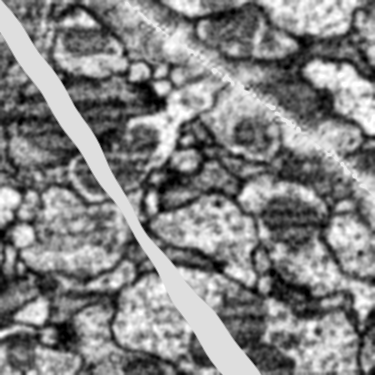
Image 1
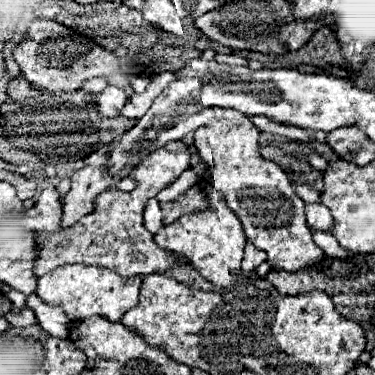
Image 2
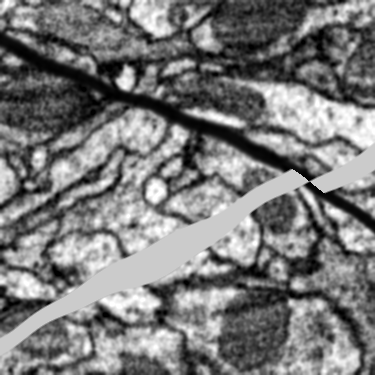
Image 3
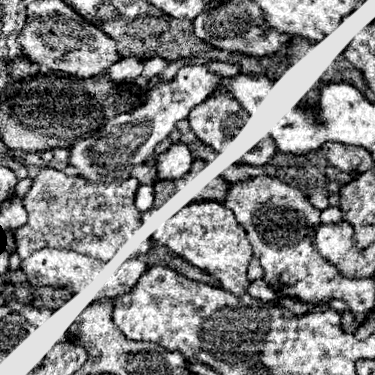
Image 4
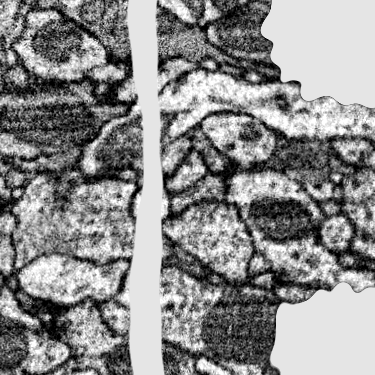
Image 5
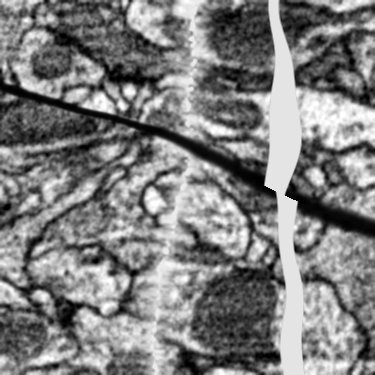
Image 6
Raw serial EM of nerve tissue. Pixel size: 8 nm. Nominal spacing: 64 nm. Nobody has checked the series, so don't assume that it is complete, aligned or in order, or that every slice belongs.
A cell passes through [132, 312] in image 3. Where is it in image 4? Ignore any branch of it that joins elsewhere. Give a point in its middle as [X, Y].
[63, 269]

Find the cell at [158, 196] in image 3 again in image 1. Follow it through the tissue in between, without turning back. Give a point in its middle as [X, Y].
[152, 202]

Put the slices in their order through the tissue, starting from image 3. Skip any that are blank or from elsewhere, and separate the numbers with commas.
3, 6, 2, 5, 4, 1

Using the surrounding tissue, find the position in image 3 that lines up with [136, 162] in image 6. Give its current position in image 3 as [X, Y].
[138, 145]

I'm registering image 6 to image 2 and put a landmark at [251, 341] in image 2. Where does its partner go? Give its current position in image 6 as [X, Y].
[245, 337]

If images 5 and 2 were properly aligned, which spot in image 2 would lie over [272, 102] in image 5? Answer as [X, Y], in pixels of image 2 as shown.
[262, 92]

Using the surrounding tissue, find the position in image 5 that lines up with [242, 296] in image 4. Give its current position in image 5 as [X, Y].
[240, 289]

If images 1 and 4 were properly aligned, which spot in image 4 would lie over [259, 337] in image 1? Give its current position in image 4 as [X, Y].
[252, 349]

